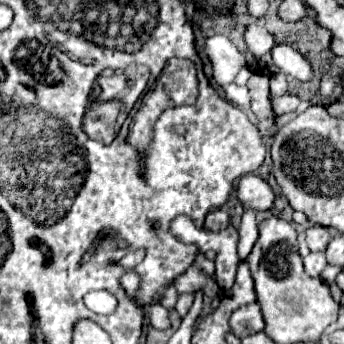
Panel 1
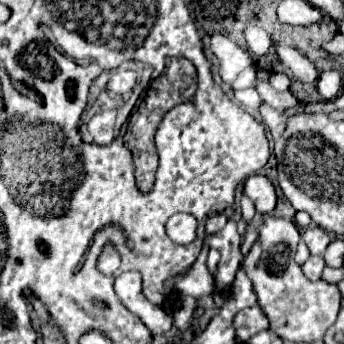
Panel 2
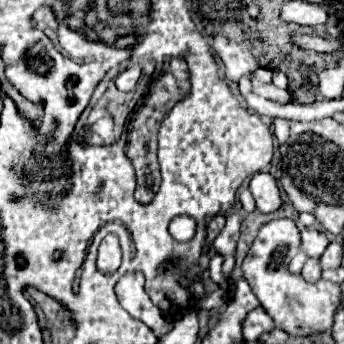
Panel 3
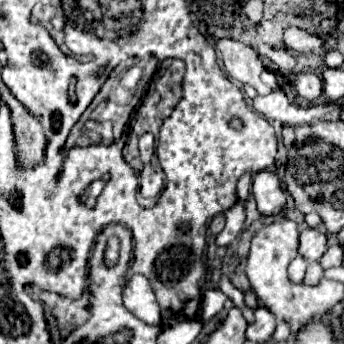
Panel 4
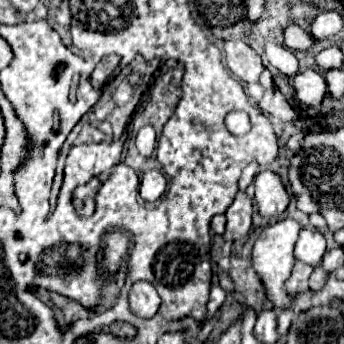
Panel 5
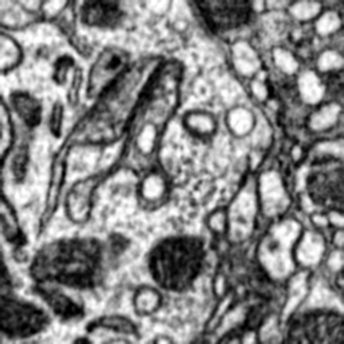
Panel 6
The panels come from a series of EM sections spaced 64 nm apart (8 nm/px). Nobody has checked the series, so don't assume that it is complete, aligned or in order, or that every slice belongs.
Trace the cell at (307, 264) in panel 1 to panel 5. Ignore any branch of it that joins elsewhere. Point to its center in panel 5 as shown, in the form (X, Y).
(317, 280)

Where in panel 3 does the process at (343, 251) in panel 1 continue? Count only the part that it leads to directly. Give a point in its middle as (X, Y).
(332, 258)

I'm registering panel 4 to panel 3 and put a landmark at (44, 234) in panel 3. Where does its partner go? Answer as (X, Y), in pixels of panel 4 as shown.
(44, 234)

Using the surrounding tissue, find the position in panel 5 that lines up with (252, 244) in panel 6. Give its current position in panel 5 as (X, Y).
(252, 244)

